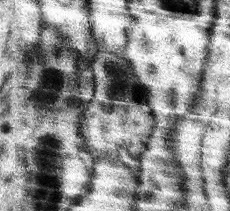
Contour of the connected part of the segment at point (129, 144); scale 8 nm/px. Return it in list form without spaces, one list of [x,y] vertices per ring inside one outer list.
[[[101,51],[94,62],[94,68],[97,84],[94,104],[98,106],[98,112],[96,118],[92,118],[88,112],[92,127],[83,127],[82,134],[86,136],[88,146],[96,150],[96,156],[124,158],[124,162],[128,162],[136,173],[142,174],[142,157],[152,141],[157,123],[156,112],[151,102],[148,102],[148,88],[139,80],[132,63],[120,55]]]

